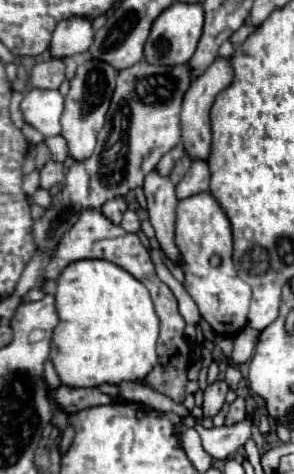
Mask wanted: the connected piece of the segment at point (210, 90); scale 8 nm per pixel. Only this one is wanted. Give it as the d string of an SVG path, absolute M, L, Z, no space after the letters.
M218 56L216 62L212 62L212 66L208 66L208 70L204 74L200 74L198 78L194 78L194 82L190 84L188 92L184 94L184 104L182 104L182 144L186 148L186 154L194 160L206 160L210 154L210 108L216 100L216 94L220 94L226 86L230 86L234 78L234 70L232 70L232 60L230 58L222 58Z

